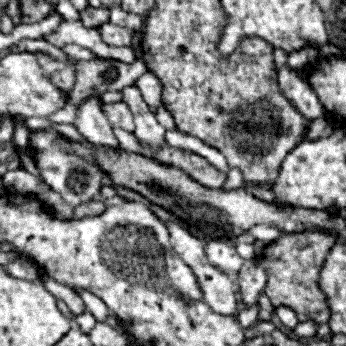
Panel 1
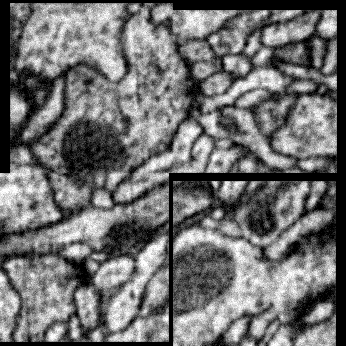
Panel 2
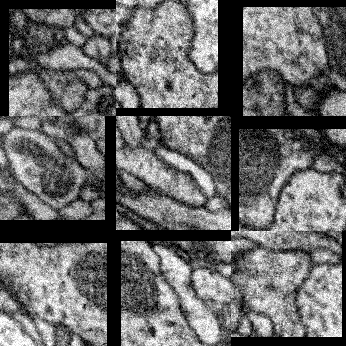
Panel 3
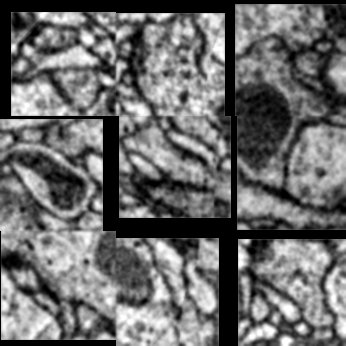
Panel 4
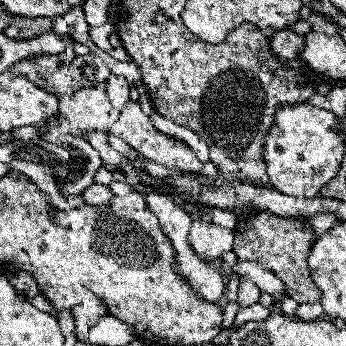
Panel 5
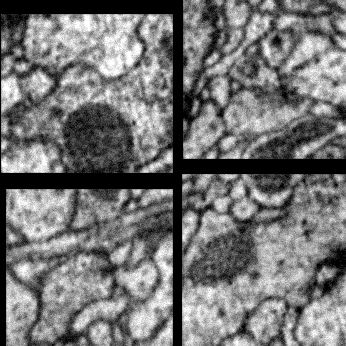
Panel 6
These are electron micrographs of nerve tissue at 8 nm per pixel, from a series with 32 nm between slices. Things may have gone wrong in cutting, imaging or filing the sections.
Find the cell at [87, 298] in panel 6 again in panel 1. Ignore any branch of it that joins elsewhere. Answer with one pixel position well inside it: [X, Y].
[293, 263]

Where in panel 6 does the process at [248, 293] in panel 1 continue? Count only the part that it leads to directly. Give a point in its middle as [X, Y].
[99, 334]

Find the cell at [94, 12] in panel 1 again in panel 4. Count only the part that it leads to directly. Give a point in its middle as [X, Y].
[106, 50]

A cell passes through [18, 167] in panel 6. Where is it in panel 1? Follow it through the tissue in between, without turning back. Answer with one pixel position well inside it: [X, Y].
[317, 175]

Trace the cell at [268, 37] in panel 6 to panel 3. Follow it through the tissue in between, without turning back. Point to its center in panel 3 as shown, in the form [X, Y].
[67, 89]

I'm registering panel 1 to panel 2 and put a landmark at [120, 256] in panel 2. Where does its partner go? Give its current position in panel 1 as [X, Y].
[215, 241]

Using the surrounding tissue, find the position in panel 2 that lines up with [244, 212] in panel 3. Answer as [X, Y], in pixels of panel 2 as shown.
[83, 197]

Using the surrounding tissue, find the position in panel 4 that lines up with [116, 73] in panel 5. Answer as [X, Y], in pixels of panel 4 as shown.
[126, 112]

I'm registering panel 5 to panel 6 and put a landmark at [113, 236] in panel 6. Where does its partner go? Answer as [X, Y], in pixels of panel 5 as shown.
[229, 199]

